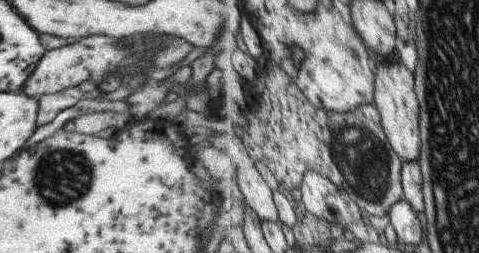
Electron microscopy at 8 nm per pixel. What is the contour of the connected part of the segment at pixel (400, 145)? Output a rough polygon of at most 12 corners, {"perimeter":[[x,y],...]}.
{"perimeter":[[395,59],[377,73],[374,105],[388,147],[421,156],[415,73]]}

